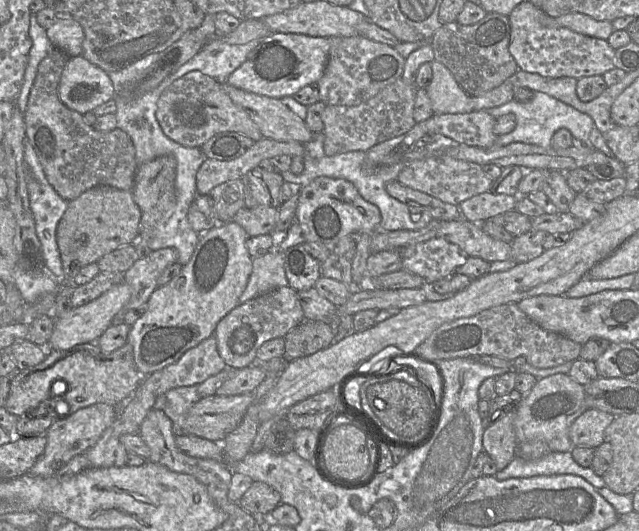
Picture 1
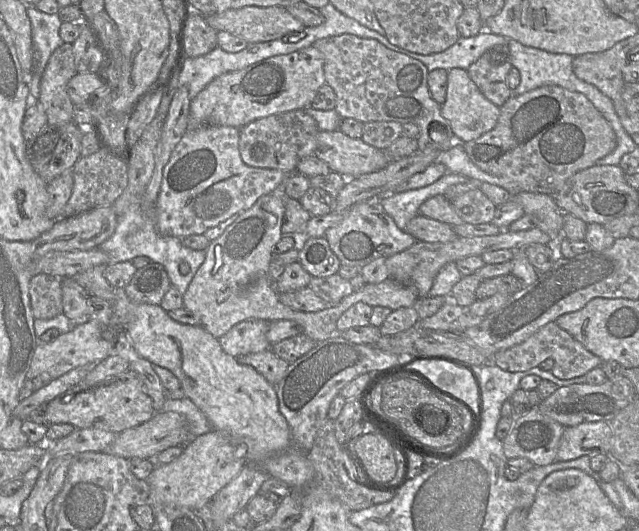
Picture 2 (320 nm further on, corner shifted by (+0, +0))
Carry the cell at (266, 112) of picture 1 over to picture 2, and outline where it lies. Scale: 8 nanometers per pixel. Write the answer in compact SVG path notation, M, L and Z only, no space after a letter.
M319 130L315 156L325 161L332 172L346 178L379 171L391 162L387 150L351 138L340 130Z

